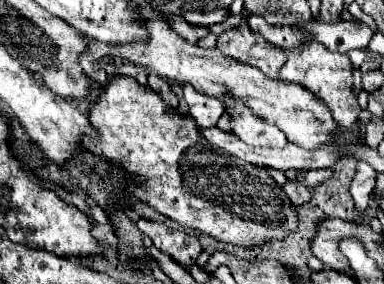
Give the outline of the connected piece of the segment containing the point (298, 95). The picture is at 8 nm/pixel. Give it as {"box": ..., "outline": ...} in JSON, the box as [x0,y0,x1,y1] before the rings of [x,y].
{"box":[79,17,337,149],"outline":[[[161,17],[161,19],[147,19],[143,21],[147,25],[147,33],[151,41],[137,41],[135,45],[103,45],[101,41],[87,39],[87,51],[79,55],[79,63],[87,75],[93,73],[93,63],[101,59],[103,55],[119,55],[135,65],[145,67],[147,71],[153,71],[167,79],[169,83],[191,83],[197,91],[223,97],[225,93],[233,93],[235,97],[245,99],[245,103],[265,121],[279,125],[287,139],[303,149],[317,149],[325,143],[333,141],[333,131],[337,129],[337,123],[333,121],[329,109],[313,97],[307,89],[303,89],[297,83],[281,81],[281,79],[269,79],[261,71],[257,71],[251,65],[239,63],[233,57],[225,57],[219,49],[203,49],[199,45],[191,45],[183,37],[179,37],[173,27]]]}

